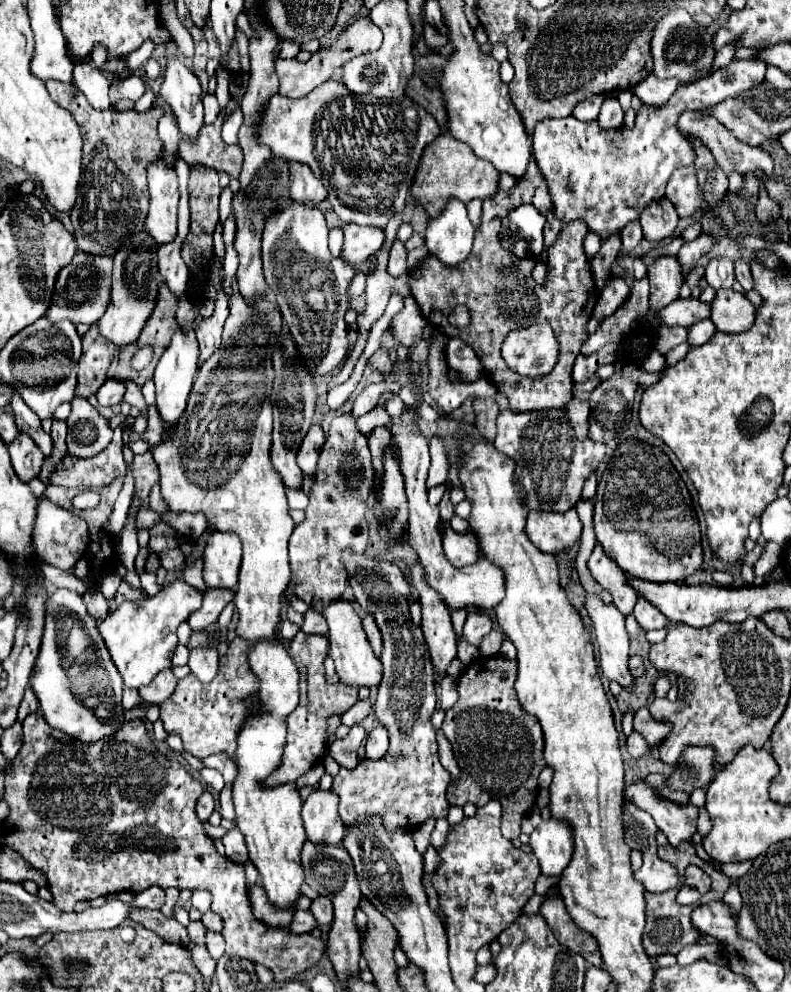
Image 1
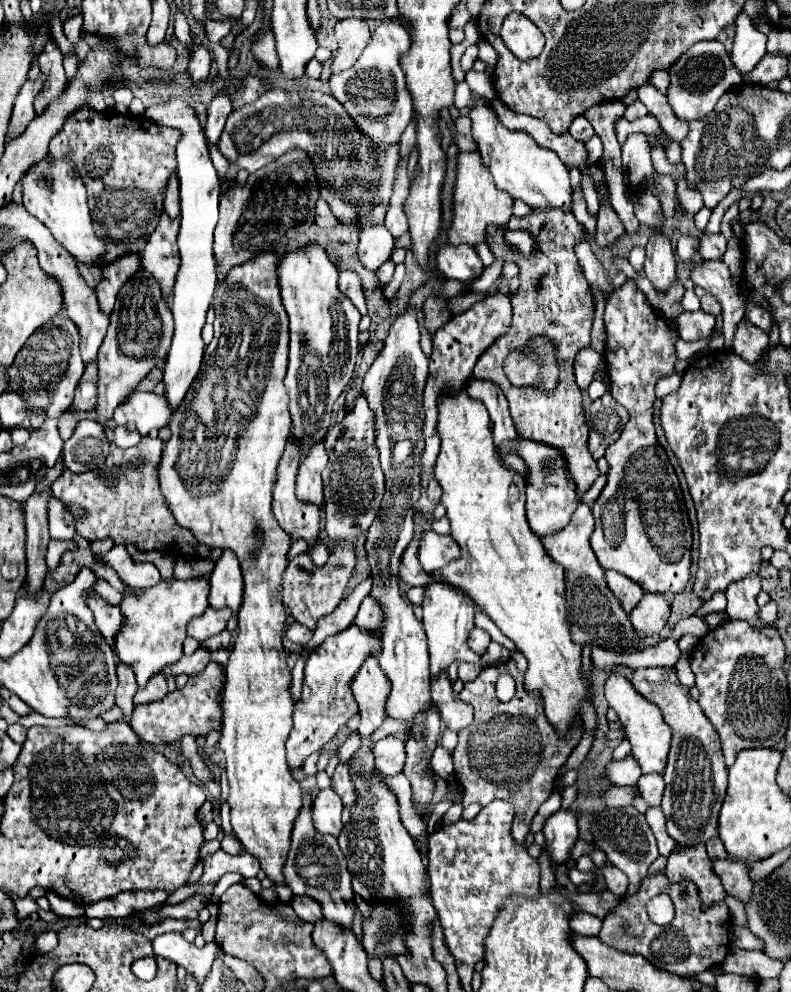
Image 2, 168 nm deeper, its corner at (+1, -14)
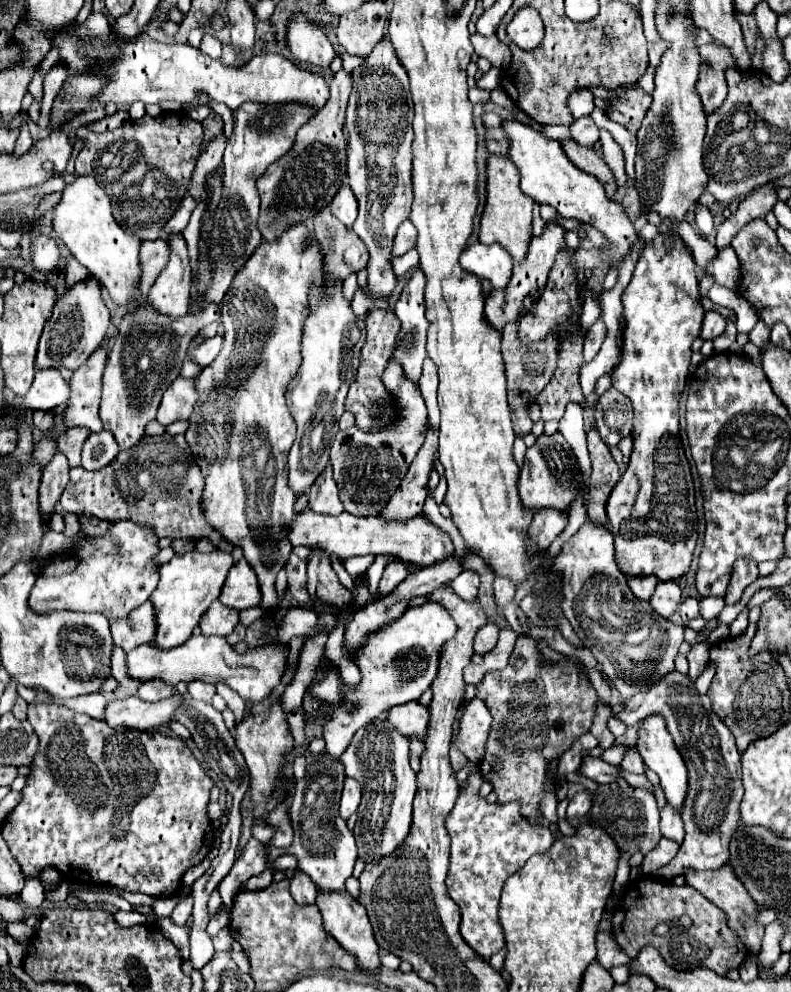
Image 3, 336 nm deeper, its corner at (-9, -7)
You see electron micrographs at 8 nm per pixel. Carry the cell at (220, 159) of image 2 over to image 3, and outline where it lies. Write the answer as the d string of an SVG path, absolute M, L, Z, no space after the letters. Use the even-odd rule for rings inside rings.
M337 71L333 81L331 81L331 97L327 101L327 105L311 119L307 121L295 137L293 147L279 159L275 161L267 173L257 181L257 189L261 195L261 217L259 217L259 229L263 233L263 239L275 239L279 237L279 233L283 233L283 229L287 229L287 225L295 225L299 221L311 221L311 217L319 211L325 209L335 193L339 191L339 187L343 183L347 183L347 155L345 155L345 147L347 147L347 139L345 139L345 109L347 109L347 101L351 95L351 85L353 85L353 75L347 71Z

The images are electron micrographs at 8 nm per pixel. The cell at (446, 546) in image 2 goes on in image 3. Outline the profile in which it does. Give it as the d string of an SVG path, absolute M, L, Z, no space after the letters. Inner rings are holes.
M305 509L295 515L295 519L287 525L287 539L293 547L305 545L313 549L323 549L341 559L353 555L383 555L393 553L411 565L433 565L453 553L455 547L447 533L443 533L437 525L423 521L423 517L415 517L411 521L379 521L379 517L355 517L351 513L341 513L339 517L319 515L311 509Z

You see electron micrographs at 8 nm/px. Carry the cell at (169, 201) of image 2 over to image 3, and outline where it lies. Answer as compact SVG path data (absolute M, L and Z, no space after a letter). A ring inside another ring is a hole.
M187 195L187 197L181 201L179 209L173 213L173 217L167 221L167 225L165 225L165 233L169 233L169 235L183 233L183 229L185 229L187 223L189 223L189 217L191 217L193 209L195 209L195 201L191 201L191 197Z

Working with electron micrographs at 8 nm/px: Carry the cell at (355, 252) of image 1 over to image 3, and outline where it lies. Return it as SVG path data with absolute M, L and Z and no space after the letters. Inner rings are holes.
M407 219L403 225L399 225L397 235L395 235L395 245L393 245L393 255L403 255L409 249L415 247L415 225Z

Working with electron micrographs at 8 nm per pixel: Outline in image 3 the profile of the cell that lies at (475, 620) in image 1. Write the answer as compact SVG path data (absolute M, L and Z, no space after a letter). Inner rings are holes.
M487 623L483 629L479 629L479 633L475 637L475 653L479 653L479 655L489 653L497 643L497 635L499 635L499 627L497 625Z

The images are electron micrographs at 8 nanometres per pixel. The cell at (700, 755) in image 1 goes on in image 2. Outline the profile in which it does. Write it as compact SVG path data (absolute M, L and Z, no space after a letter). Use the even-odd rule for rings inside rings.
M637 668L631 676L633 688L655 702L665 722L673 728L671 754L665 768L665 794L661 808L667 818L667 832L679 846L701 844L717 836L717 816L727 790L727 768L721 754L719 736L705 718L699 704L677 680L673 668Z

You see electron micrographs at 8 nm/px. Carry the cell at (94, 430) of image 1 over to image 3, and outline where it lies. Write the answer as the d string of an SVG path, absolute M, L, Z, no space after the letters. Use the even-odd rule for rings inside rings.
M107 429L101 433L91 433L85 447L83 447L83 467L87 471L97 471L107 467L119 453L119 445Z

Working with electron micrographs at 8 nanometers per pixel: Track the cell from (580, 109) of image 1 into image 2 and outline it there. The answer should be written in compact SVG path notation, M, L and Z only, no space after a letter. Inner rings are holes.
M579 116L577 120L573 120L573 124L569 128L569 134L579 142L587 142L595 134L595 130L593 130L591 122L585 116Z

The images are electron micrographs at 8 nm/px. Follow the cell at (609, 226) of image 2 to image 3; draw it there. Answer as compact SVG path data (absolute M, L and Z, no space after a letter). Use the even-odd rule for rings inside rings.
M563 139L563 141L559 141L559 143L561 143L563 151L567 153L567 159L569 159L575 167L579 167L581 171L587 171L587 173L591 173L593 177L597 177L597 179L603 183L607 195L615 195L615 191L617 191L615 177L613 177L611 169L607 167L607 163L605 163L593 149L585 149L585 147L577 145L577 143L571 141L571 139Z

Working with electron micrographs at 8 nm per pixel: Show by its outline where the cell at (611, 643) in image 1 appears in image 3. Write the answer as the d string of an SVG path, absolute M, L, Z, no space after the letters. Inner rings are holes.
M651 715L651 717L647 717L647 719L643 721L643 727L641 727L641 731L639 731L637 751L641 753L645 765L659 775L661 787L663 787L665 797L667 797L667 803L669 803L675 811L681 811L681 807L683 807L683 803L685 803L685 797L687 797L687 781L689 781L687 765L685 765L685 761L683 761L679 749L675 747L673 737L669 735L667 725L665 725L665 719L663 719L661 715Z

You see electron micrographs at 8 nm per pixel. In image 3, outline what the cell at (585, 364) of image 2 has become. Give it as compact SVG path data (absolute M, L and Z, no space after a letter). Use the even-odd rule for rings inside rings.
M599 317L599 319L595 321L595 325L587 331L587 337L585 337L585 345L583 345L585 361L591 361L591 359L597 355L603 339L605 339L605 323L603 323L603 319Z

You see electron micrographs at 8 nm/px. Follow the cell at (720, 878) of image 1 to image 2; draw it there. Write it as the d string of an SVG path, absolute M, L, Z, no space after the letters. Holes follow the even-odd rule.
M655 872L653 876L647 876L641 884L641 892L633 898L623 898L621 904L611 910L605 920L603 928L599 932L601 942L629 954L641 954L645 960L649 960L655 968L677 974L677 976L689 976L703 970L709 970L713 966L719 966L727 952L729 952L729 910L725 902L717 902L709 908L701 910L701 900L697 898L697 888L691 890L687 900L681 900L681 892L689 890L683 882L671 882L665 872ZM659 894L669 894L675 906L675 918L667 926L657 926L651 922L645 904Z

